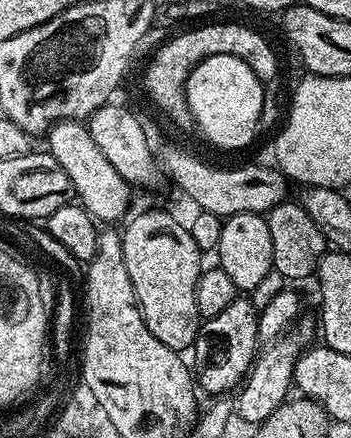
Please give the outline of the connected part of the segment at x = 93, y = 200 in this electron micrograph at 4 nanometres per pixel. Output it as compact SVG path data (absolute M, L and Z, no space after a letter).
M64 119L56 122L47 131L47 151L58 160L58 164L66 169L70 176L73 191L81 206L97 221L112 224L114 220L121 220L127 215L132 188L128 182L115 171L106 156L99 151L93 138L88 132L87 125L77 119Z

